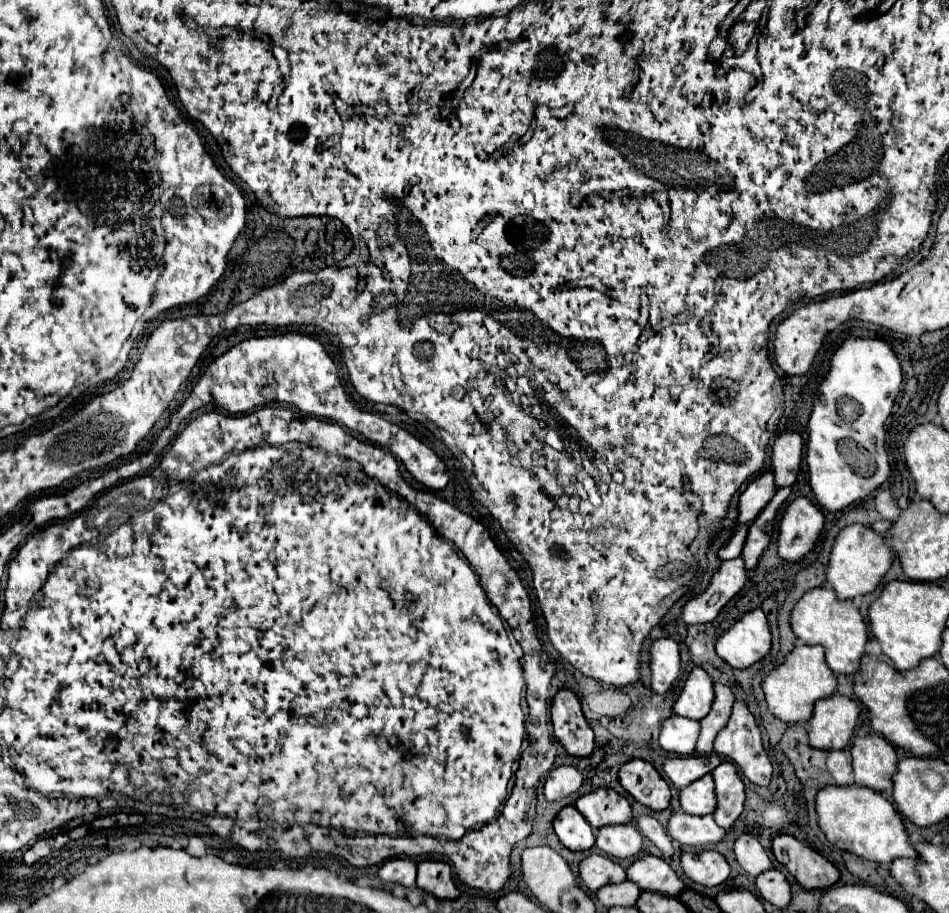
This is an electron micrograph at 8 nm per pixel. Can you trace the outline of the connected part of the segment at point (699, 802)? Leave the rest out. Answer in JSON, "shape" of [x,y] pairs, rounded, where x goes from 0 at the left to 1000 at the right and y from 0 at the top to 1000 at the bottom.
{"shape":[[[749,849],[734,853],[728,862],[718,864],[718,884],[728,893],[747,893],[753,888],[753,858]]]}

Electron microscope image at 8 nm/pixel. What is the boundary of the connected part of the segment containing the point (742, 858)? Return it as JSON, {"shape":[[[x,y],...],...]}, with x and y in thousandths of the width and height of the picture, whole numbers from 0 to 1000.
{"shape":[[[781,915],[774,921],[774,939],[779,947],[793,961],[802,958],[808,952],[815,952],[815,943],[793,915]]]}

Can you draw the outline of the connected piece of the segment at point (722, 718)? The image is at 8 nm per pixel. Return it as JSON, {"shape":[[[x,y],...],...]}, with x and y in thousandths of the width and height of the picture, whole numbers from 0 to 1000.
{"shape":[[[753,748],[753,770],[749,774],[749,781],[739,788],[739,805],[734,812],[734,825],[747,827],[751,825],[751,812],[756,803],[766,794],[770,785],[774,761],[766,750]]]}

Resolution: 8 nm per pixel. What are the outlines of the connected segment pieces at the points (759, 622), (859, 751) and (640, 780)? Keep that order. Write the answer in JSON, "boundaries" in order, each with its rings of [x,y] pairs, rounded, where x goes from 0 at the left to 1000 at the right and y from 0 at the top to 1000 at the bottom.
{"boundaries":[[[[802,667],[785,671],[756,700],[756,717],[774,733],[787,733],[812,713],[812,691]]],[[[928,805],[901,807],[897,831],[903,860],[922,866],[933,866],[941,862],[939,851],[945,844],[945,825],[943,818],[935,814]]],[[[665,831],[659,838],[654,838],[652,858],[675,882],[688,888],[699,888],[705,884],[705,875],[707,875],[705,860],[690,844],[690,840],[678,831]]]]}

